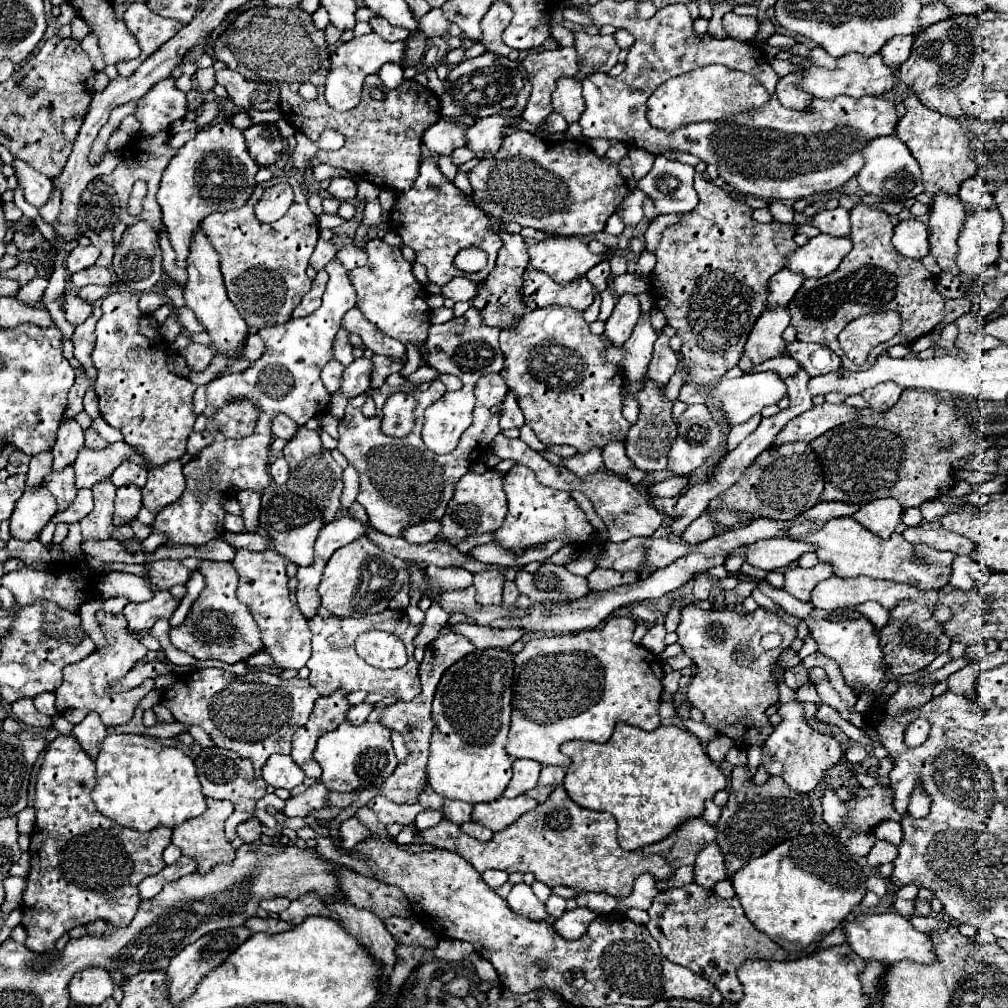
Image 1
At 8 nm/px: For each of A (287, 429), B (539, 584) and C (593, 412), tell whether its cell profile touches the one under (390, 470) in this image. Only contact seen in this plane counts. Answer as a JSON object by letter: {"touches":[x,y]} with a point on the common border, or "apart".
{"A":"apart","B":"apart","C":{"touches":[504,380]}}

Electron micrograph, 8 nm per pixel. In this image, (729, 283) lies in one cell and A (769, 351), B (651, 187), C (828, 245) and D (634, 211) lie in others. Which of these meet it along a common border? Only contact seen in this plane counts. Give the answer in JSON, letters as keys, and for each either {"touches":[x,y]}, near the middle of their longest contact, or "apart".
{"A":{"touches":[752,328]},"B":{"touches":[696,194]},"C":{"touches":[790,255]},"D":"apart"}

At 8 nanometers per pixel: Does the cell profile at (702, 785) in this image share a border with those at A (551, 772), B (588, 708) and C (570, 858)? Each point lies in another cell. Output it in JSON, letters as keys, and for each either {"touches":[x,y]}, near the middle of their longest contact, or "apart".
{"A":{"touches":[564,776]},"B":{"touches":[603,742]},"C":{"touches":[599,811]}}

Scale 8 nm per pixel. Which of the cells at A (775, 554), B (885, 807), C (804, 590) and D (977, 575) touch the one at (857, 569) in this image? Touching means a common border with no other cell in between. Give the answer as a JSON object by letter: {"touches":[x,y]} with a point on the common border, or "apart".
{"A":{"touches":[804,542]},"B":"apart","C":{"touches":[817,564]},"D":{"touches":[950,569]}}

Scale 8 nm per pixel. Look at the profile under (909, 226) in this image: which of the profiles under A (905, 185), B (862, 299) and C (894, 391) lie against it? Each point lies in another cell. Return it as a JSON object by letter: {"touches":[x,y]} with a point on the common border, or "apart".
{"A":"apart","B":{"touches":[897,250]},"C":"apart"}

